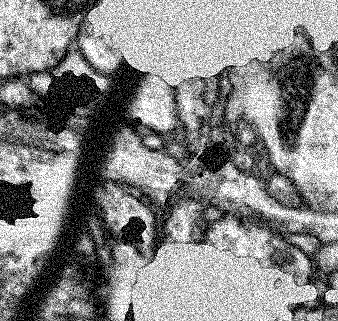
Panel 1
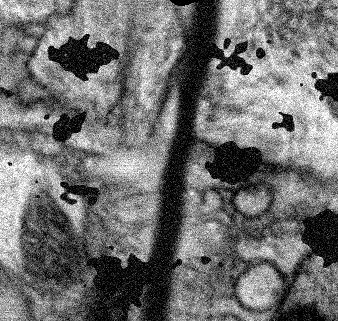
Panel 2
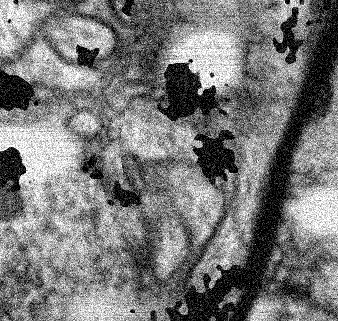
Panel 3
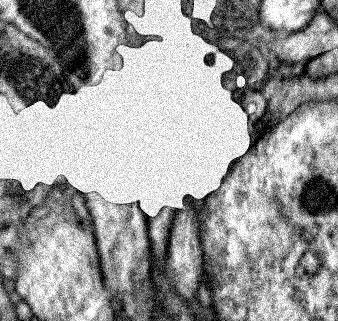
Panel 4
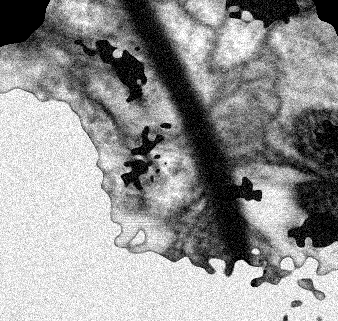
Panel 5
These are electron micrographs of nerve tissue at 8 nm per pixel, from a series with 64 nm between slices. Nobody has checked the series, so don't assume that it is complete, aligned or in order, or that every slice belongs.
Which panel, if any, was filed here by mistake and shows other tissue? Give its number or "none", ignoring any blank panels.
none

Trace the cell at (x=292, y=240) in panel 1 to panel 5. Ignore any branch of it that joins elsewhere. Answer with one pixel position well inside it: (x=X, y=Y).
(x=207, y=9)

